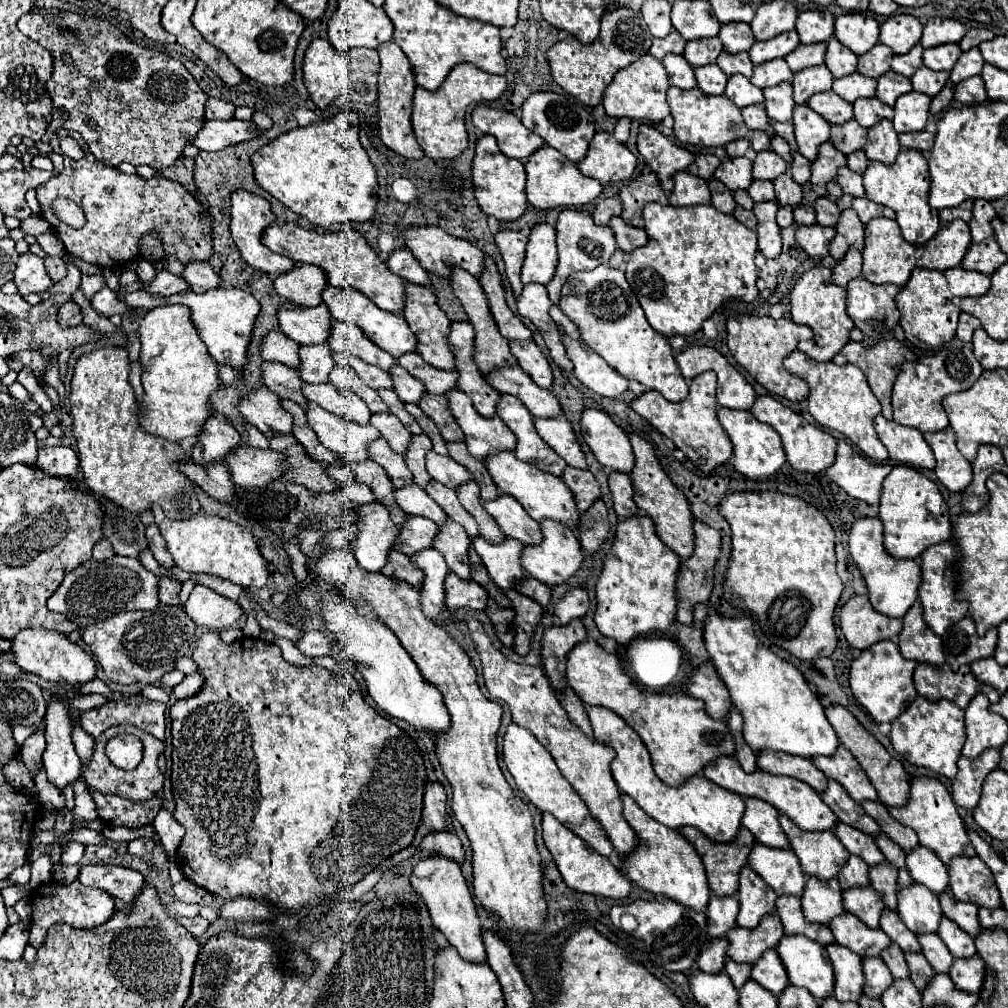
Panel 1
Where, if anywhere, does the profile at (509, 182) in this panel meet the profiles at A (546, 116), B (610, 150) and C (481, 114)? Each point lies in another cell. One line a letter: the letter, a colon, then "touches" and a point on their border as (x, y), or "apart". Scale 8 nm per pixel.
A: apart
B: apart
C: touches (500, 149)

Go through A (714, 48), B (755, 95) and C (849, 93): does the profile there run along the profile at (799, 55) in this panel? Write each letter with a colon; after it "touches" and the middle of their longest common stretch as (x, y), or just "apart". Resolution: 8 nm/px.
A: apart
B: apart
C: apart

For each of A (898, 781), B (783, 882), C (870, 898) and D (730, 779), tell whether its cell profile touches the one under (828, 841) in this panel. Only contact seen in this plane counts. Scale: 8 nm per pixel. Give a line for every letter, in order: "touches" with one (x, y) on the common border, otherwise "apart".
A: apart
B: touches (799, 862)
C: apart
D: touches (804, 829)

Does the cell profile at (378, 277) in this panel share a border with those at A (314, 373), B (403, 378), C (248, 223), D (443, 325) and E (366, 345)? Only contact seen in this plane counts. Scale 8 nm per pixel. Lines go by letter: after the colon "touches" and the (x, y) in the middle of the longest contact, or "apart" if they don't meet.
A: apart
B: apart
C: touches (269, 247)
D: touches (404, 298)
E: apart

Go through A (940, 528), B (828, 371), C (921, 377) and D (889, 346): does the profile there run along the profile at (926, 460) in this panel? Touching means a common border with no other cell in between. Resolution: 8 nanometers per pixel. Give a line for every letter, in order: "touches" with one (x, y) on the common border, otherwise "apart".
A: touches (912, 467)
B: touches (878, 435)
C: touches (907, 425)
D: touches (885, 417)

